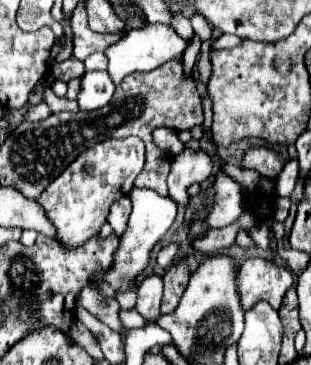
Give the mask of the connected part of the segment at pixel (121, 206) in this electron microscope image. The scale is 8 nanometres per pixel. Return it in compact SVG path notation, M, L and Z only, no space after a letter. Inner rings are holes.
M122 196L118 202L114 202L114 206L110 206L110 214L108 214L108 224L118 236L126 232L128 216L130 216L130 198Z

